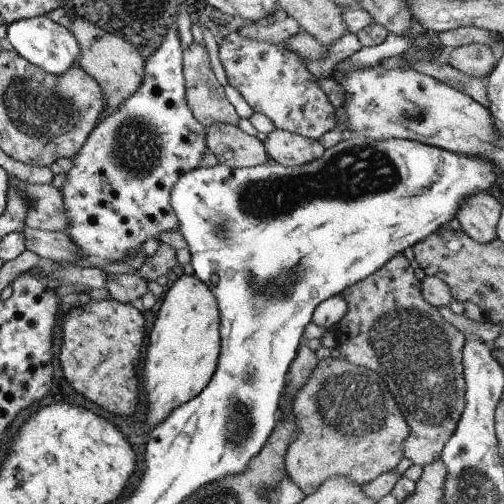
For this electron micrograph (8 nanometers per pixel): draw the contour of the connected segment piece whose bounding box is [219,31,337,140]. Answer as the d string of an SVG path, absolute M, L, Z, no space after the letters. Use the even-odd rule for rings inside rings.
M235 31L219 42L219 58L227 82L242 94L253 111L267 116L276 129L317 140L328 130L336 129L335 108L318 84L320 78L309 72L306 58L285 45L286 42L260 42Z

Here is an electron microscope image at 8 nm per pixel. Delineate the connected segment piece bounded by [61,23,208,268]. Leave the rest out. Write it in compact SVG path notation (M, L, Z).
M174 23L172 26L168 25L168 32L166 32L165 39L152 51L152 54L144 59L144 78L140 82L140 88L128 98L124 100L124 104L114 112L114 114L108 114L104 116L93 128L92 132L88 135L84 146L80 149L80 152L74 156L71 160L73 166L66 172L66 180L61 188L62 198L64 198L64 214L68 216L68 228L66 228L66 234L68 238L72 239L72 242L76 244L76 252L80 254L80 258L76 258L74 266L80 266L80 268L100 268L107 264L122 264L124 258L128 258L128 254L132 252L143 252L143 244L150 239L155 239L157 242L160 238L160 234L164 232L179 232L178 218L172 210L172 204L170 203L170 196L172 196L172 188L176 186L176 182L180 180L182 174L188 174L192 170L196 170L199 164L206 154L207 140L205 136L207 131L205 126L202 126L200 122L194 118L190 107L187 104L185 78L183 76L183 50L180 45L180 38L178 30Z

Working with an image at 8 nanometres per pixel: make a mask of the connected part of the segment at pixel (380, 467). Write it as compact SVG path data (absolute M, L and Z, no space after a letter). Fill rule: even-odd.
M330 356L322 359L312 372L312 378L308 378L294 396L292 414L296 416L298 438L288 446L284 464L289 479L306 496L316 492L324 481L336 476L344 476L360 485L372 482L381 474L395 469L404 458L404 440L410 434L410 426L378 371L372 372L344 358Z

